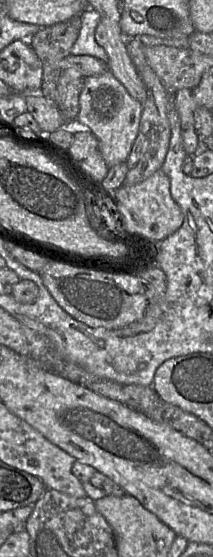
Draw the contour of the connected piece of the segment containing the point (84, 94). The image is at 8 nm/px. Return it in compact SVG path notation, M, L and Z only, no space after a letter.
M108 70L102 75L85 78L79 96L79 106L76 120L97 138L101 156L108 168L126 162L139 133L143 104L132 98L126 88Z

